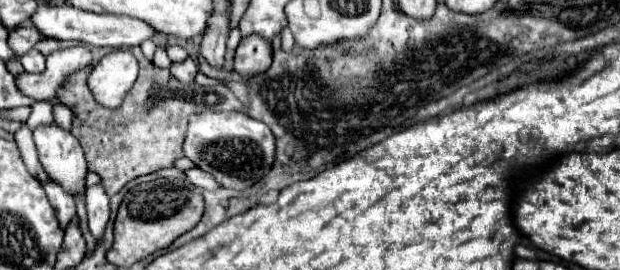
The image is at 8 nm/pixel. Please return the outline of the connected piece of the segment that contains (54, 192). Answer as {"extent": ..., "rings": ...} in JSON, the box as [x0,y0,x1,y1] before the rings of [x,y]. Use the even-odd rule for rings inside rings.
{"extent":[44,182,76,230],"rings":[[[48,182],[48,186],[44,186],[44,190],[46,190],[46,196],[48,196],[54,212],[56,212],[60,228],[66,230],[68,224],[76,218],[74,198],[68,192],[64,192],[60,186],[56,186],[56,182]]]}

